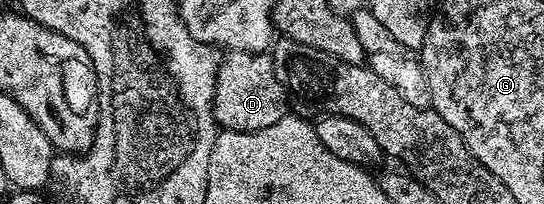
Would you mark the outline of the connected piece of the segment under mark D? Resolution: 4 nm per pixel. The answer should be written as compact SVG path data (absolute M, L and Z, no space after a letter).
M234 50L228 57L222 61L217 70L217 83L213 89L213 119L218 127L225 132L255 134L263 128L279 124L279 120L287 117L289 100L283 84L279 84L279 76L275 76L272 57L268 53L251 50Z

